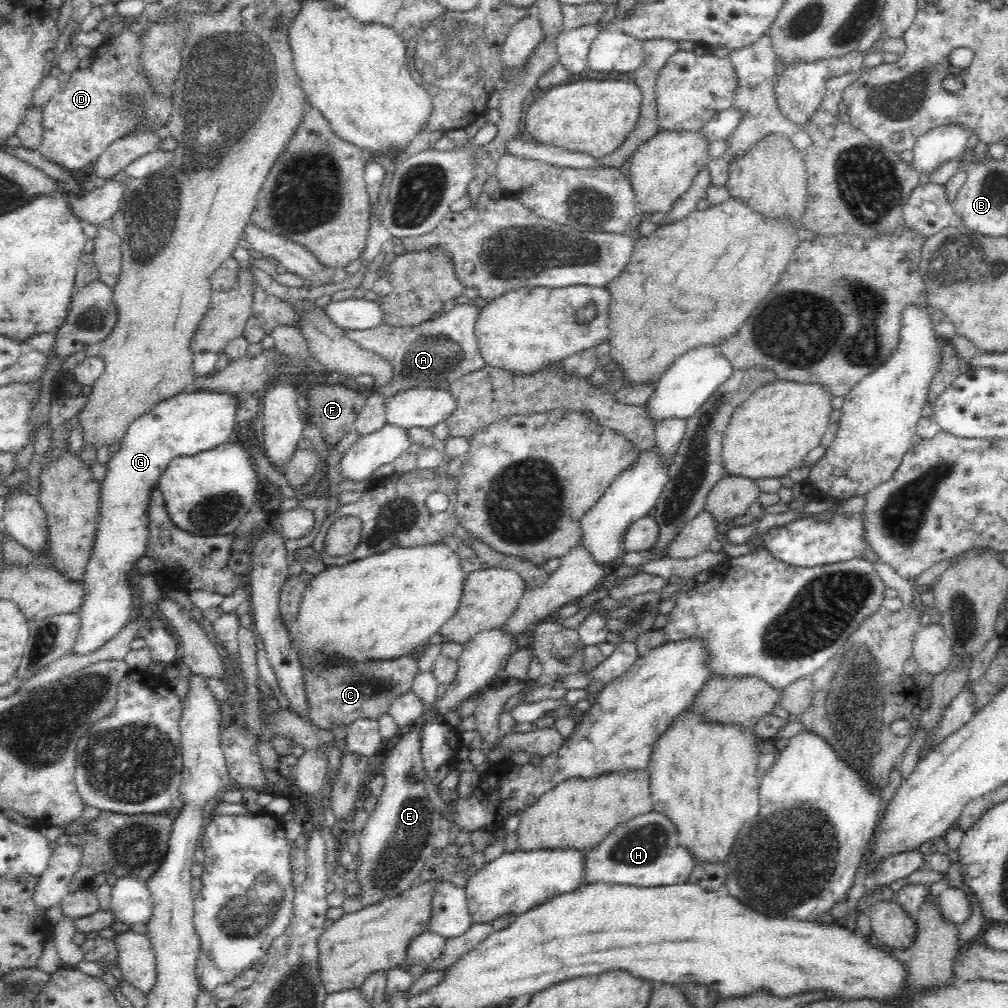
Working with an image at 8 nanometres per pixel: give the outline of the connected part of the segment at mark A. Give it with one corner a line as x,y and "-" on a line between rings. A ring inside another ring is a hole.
457,304
452,310
438,314
416,326
393,327
382,323
371,329
345,329
345,335
360,348
379,354
393,366
393,382
377,390
385,398
410,388
432,388
448,390
452,383
462,376
481,370
485,365
478,350
475,326
480,307

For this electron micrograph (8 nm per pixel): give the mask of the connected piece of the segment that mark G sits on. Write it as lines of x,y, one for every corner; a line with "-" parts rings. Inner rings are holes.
183,391
132,422
120,450
107,463
107,473
100,483
96,536
83,576
84,600
77,611
80,632
71,647
72,653
90,655
102,649
136,612
131,607
134,592
128,578
138,558
145,555
149,535
148,504
153,486
172,459
196,455
234,439
238,408
236,395

